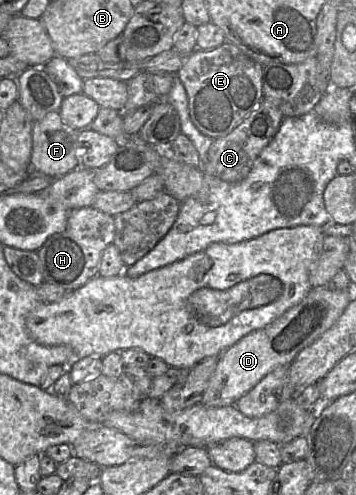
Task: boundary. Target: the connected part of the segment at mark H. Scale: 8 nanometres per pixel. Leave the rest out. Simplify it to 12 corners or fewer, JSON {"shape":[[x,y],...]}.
{"shape":[[70,211],[37,250],[43,280],[74,291],[98,276],[114,216]]}

